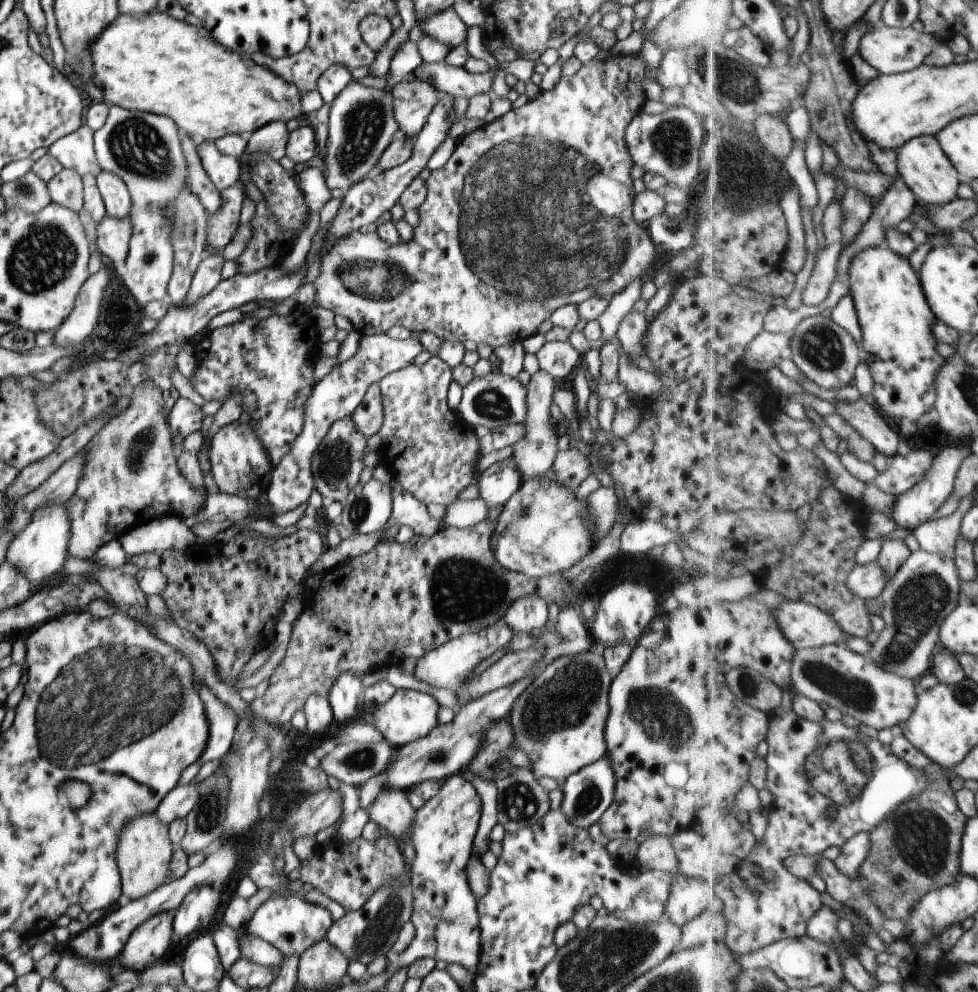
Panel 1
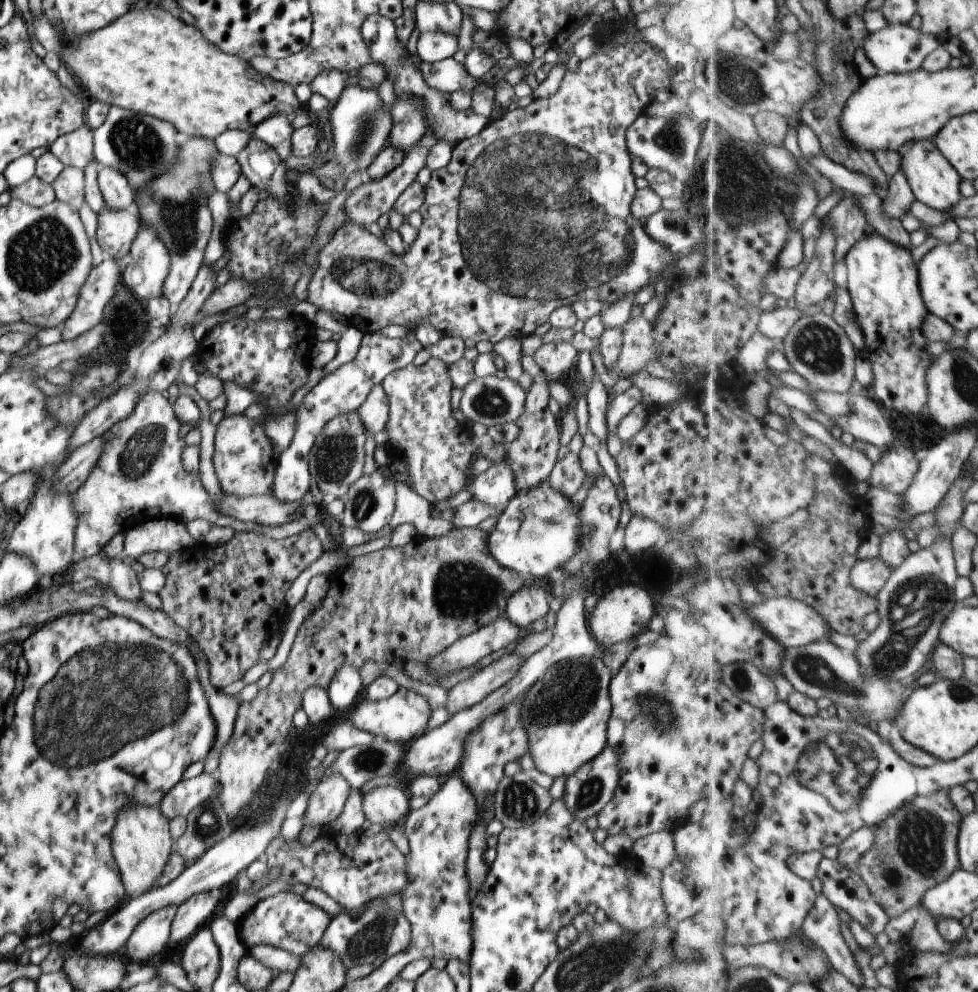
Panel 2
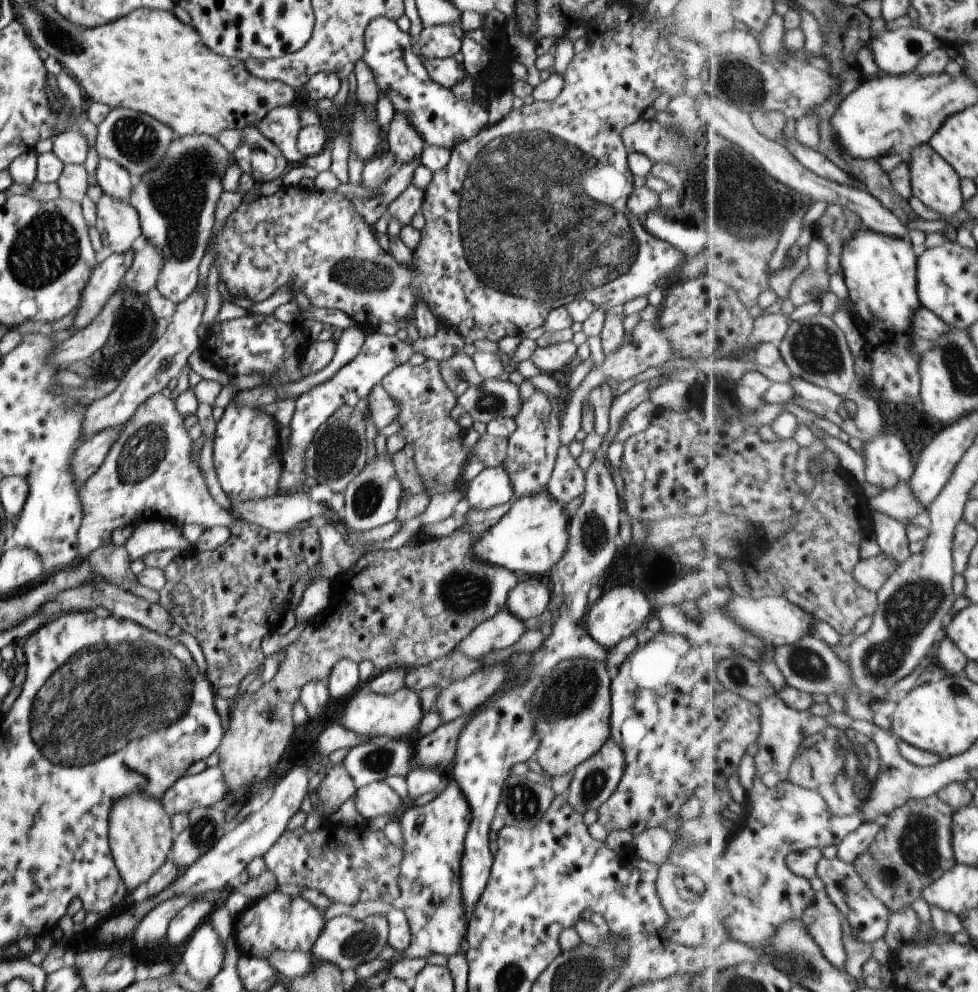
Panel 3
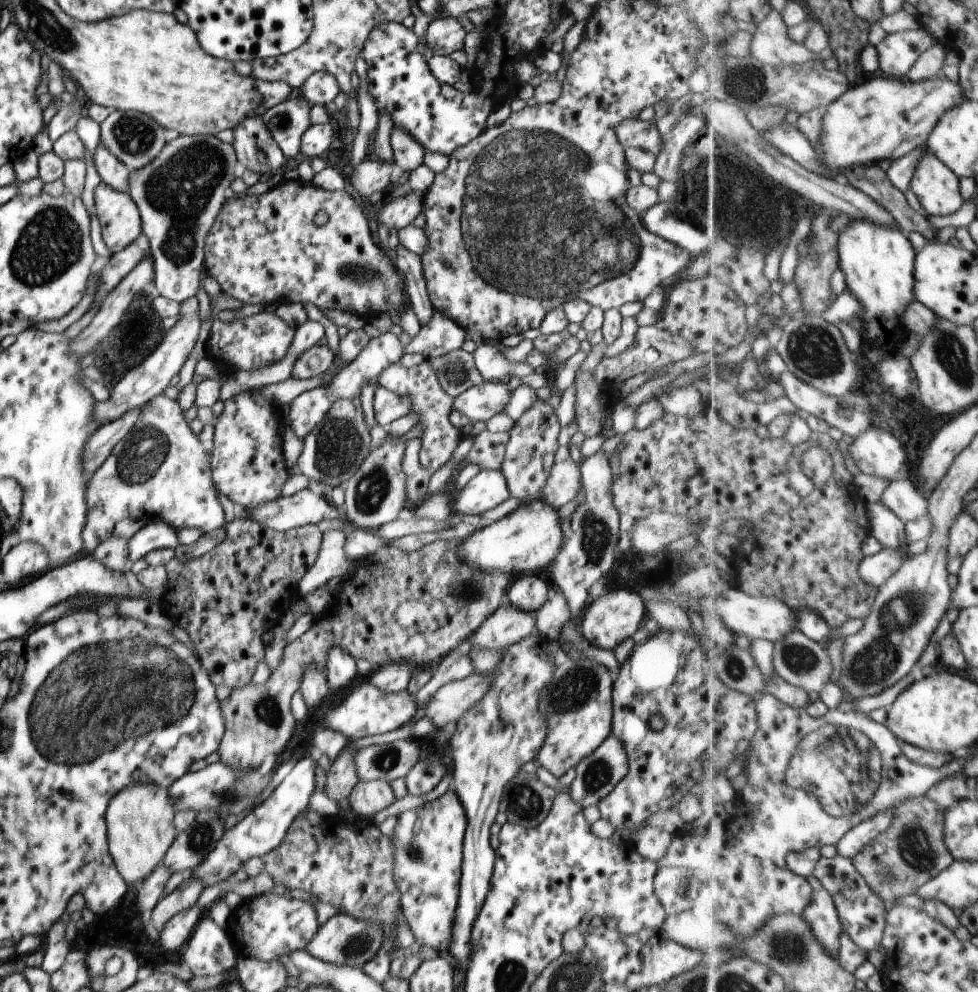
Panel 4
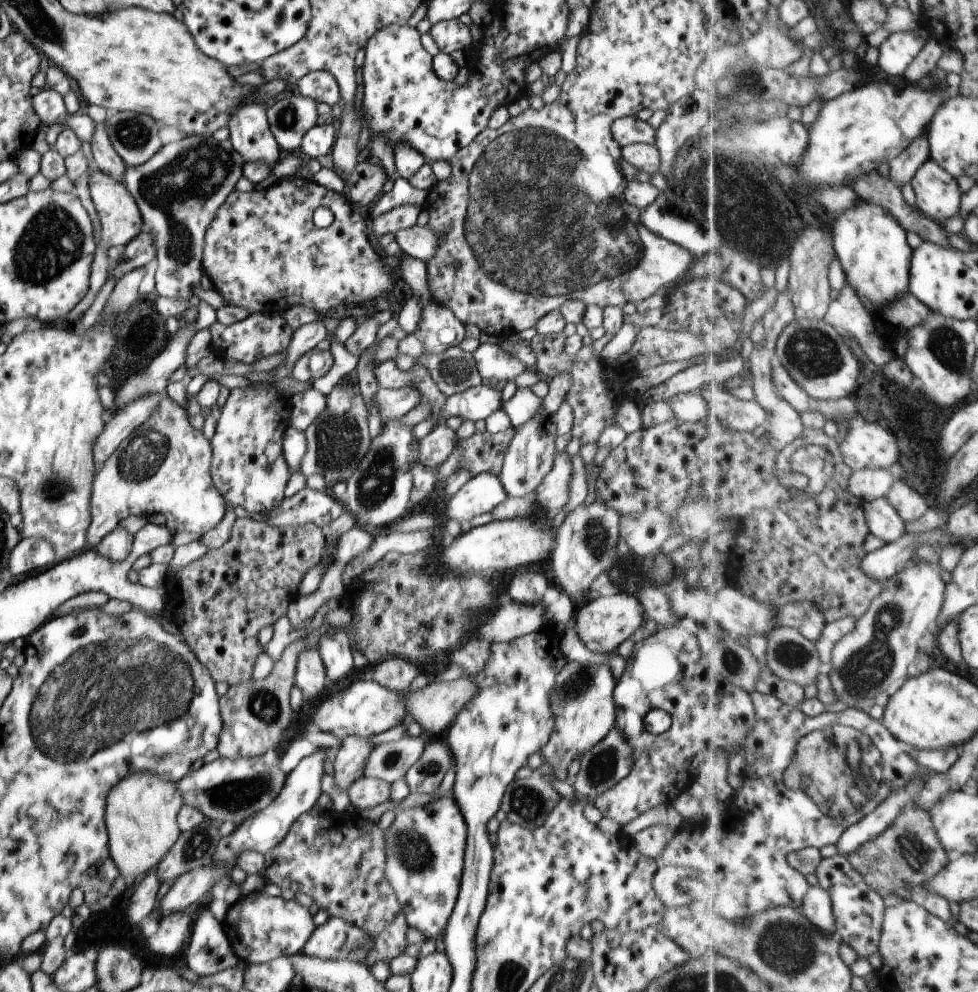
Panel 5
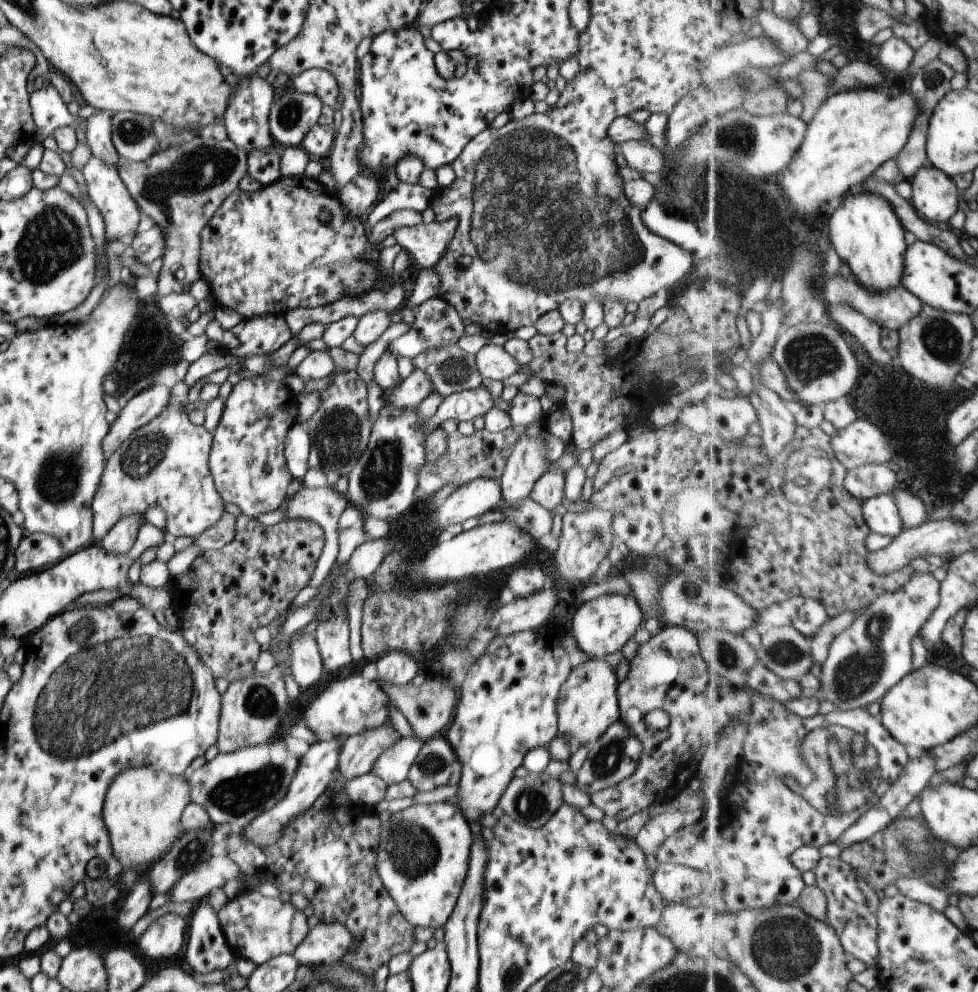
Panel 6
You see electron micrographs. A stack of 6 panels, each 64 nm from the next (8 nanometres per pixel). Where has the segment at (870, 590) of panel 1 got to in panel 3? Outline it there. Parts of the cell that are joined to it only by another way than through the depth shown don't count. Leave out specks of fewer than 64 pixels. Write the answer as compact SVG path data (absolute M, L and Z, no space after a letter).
M881 553L875 558L859 561L854 570L855 580L859 582L859 586L878 594L880 587L887 582L887 579L897 570L899 565L895 558L889 558Z

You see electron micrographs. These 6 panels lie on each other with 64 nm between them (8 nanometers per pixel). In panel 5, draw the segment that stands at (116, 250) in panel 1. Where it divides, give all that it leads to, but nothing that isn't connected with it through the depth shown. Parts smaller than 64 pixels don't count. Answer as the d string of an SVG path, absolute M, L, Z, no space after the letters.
M94 164L86 168L86 176L87 182L89 182L89 196L93 202L101 226L99 240L97 240L98 243L95 245L95 252L93 252L93 260L91 262L91 268L89 269L89 286L87 286L87 292L85 292L85 296L83 296L61 320L46 323L45 327L55 328L55 330L68 328L68 326L79 319L92 304L97 291L107 279L106 250L112 246L121 250L130 240L133 240L133 238L141 232L140 226L142 222L139 209L133 197L124 186L124 183L113 180L109 174L103 174Z

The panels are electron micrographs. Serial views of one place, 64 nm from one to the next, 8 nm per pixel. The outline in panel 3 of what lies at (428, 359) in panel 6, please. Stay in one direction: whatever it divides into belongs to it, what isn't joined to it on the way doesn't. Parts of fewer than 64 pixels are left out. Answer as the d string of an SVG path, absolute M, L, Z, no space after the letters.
M462 352L438 364L439 374L454 397L458 397L467 386L477 386L482 380L475 370L472 358Z

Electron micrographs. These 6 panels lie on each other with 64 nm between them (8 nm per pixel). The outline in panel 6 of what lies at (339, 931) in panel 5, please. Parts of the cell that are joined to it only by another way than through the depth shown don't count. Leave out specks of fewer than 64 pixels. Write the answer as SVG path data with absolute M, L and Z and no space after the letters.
M339 922L318 923L301 939L292 955L301 965L336 963L355 950L351 932Z

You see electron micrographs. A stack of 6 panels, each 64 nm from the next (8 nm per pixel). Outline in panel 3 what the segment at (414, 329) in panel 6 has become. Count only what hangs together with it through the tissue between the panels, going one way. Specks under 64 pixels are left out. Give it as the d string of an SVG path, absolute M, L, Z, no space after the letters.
M437 325L437 332L427 338L419 338L413 342L414 352L423 354L426 359L435 359L437 362L449 360L451 356L461 353L463 348L463 338L457 334L455 328Z

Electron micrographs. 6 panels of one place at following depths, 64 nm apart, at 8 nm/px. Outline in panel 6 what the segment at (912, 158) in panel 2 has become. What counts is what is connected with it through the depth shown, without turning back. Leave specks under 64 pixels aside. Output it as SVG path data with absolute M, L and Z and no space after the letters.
M923 166L911 180L911 185L911 202L929 223L948 223L959 210L959 188L953 178L938 167Z

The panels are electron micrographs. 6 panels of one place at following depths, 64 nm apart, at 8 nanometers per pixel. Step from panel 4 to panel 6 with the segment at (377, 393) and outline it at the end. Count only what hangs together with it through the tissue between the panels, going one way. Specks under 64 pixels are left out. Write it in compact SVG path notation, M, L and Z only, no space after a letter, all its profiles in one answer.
M414 368L398 384L397 388L392 388L391 390L381 389L381 399L383 400L383 406L403 410L403 408L416 407L433 390L429 376L425 372Z

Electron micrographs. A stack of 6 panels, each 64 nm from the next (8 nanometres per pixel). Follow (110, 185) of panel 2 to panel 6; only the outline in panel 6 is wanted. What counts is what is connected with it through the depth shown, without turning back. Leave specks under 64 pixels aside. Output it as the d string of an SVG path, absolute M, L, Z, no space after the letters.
M98 109L85 119L85 140L91 151L91 157L113 164L117 168L119 160L110 139L112 113Z

